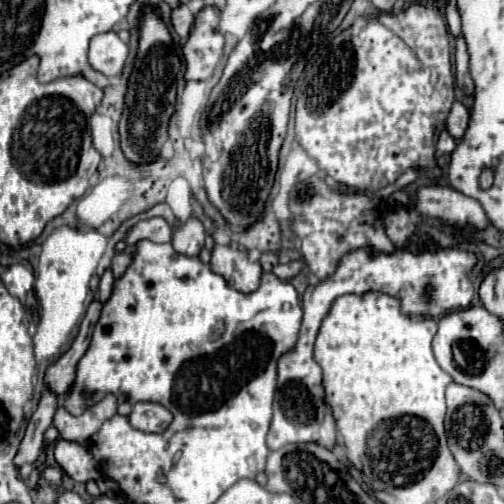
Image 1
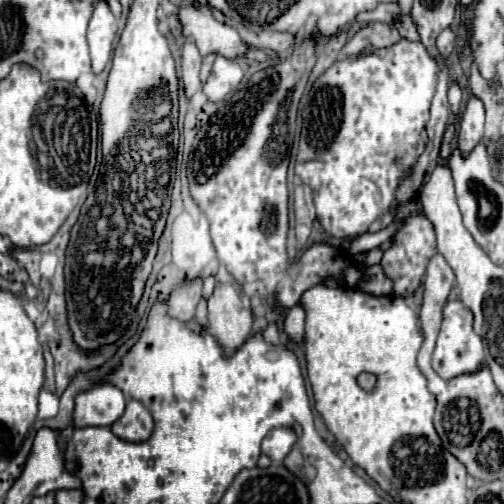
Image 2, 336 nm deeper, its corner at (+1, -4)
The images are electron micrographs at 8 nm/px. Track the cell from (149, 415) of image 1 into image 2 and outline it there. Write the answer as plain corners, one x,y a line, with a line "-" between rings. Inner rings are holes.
130,400
126,404
126,410
122,414
120,420
116,420
112,424
112,432
128,442
142,442
148,440
148,436
152,434
154,428
154,420
152,414
148,412
148,408
138,402
138,400

